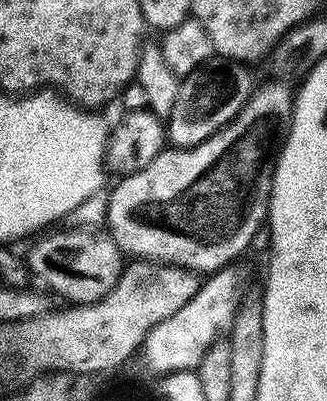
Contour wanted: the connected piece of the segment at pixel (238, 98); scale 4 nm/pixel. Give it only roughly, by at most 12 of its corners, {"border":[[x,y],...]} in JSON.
{"border":[[211,60],[178,83],[164,122],[191,150],[242,111],[256,89],[244,62]]}

